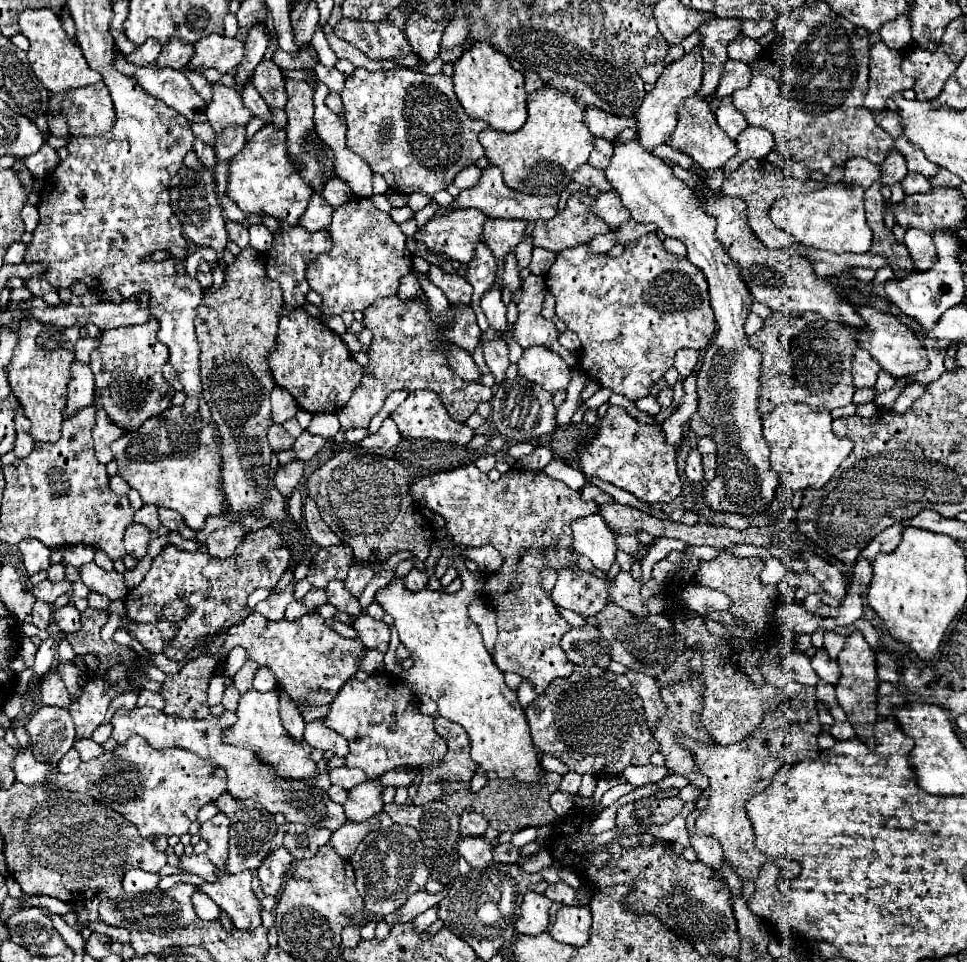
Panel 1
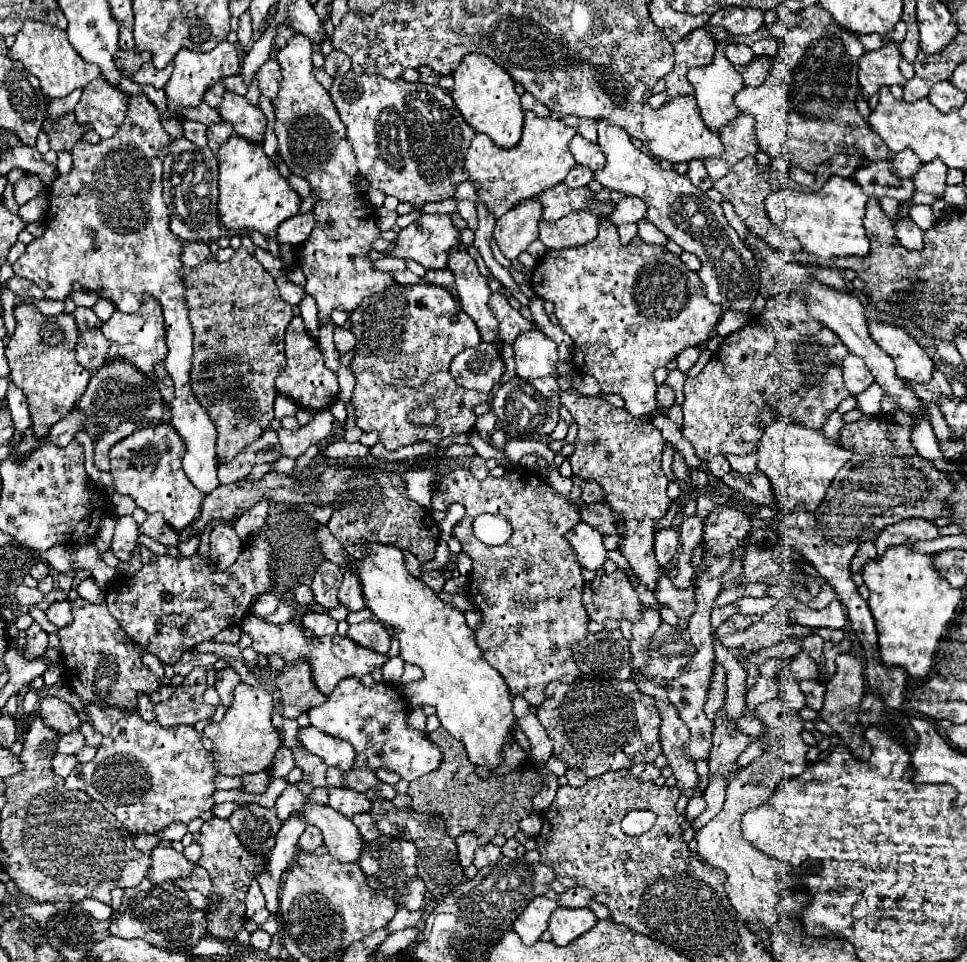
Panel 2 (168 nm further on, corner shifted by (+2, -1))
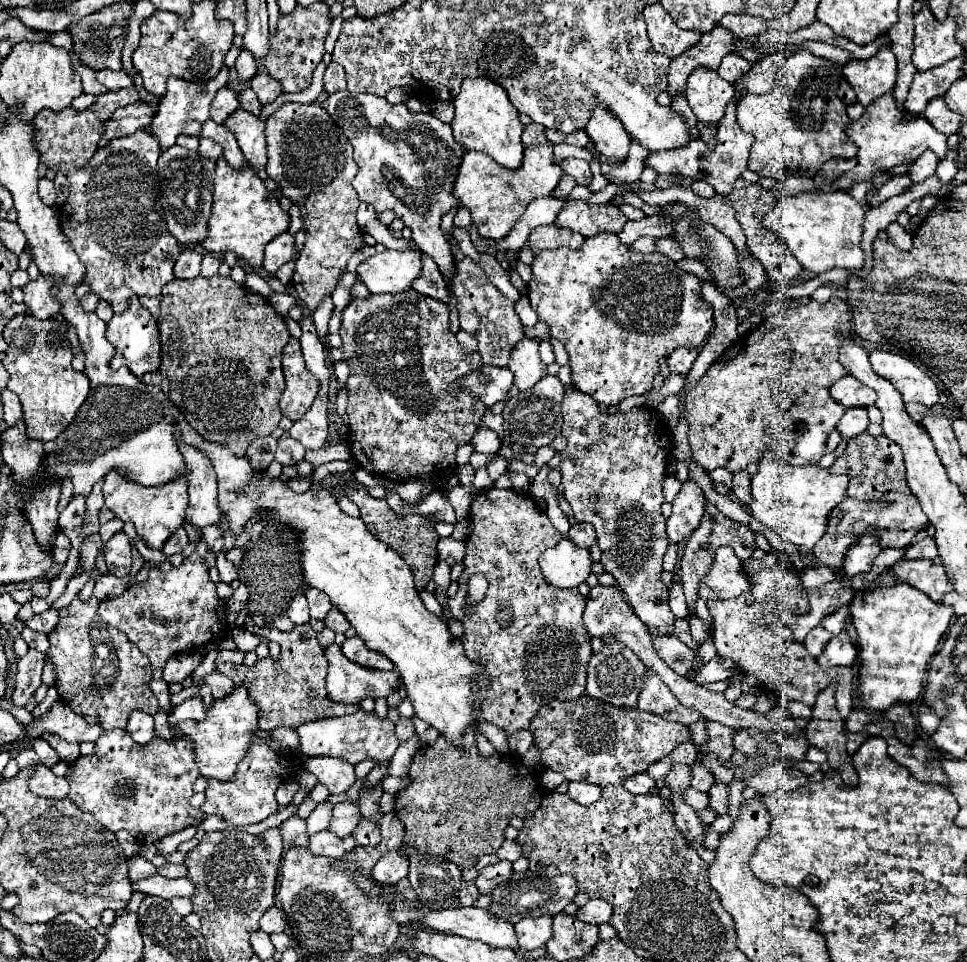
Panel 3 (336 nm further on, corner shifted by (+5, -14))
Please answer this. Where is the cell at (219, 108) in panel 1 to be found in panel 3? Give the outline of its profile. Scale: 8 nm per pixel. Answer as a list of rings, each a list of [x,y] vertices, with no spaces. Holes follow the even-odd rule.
[[[237,109],[225,123],[223,123],[235,137],[245,155],[245,159],[255,167],[263,169],[267,165],[267,141],[265,141],[265,123],[243,111]]]

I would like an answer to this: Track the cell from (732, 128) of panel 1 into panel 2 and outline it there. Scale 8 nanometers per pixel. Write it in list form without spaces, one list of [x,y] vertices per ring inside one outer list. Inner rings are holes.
[[[718,42],[714,60],[708,66],[694,68],[694,70],[688,72],[688,80],[694,86],[694,98],[698,100],[698,108],[700,108],[702,120],[712,130],[720,130],[720,128],[728,126],[740,114],[738,108],[734,106],[734,94],[744,86],[740,74],[734,70],[732,62],[728,62],[728,58],[724,56],[724,46],[726,46],[724,42]]]

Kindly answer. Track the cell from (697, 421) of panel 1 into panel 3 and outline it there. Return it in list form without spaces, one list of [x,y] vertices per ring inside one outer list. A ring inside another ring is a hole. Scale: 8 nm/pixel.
[[[833,295],[833,299],[823,305],[809,301],[807,305],[785,309],[779,315],[761,321],[751,333],[739,337],[707,369],[695,387],[685,391],[683,411],[689,423],[687,437],[695,461],[709,473],[717,467],[725,467],[735,473],[745,469],[749,463],[761,460],[766,451],[773,451],[777,457],[795,467],[815,465],[825,453],[827,435],[837,427],[845,411],[845,407],[829,395],[829,387],[837,379],[849,375],[849,371],[839,363],[837,331],[851,334],[851,330],[853,313],[847,301]]]

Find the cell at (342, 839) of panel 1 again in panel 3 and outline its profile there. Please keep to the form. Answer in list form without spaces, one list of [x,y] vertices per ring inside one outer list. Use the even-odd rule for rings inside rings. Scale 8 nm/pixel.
[[[361,819],[359,825],[355,827],[353,831],[353,839],[359,843],[359,845],[377,845],[381,841],[381,835],[379,835],[379,827],[375,821],[371,819]]]

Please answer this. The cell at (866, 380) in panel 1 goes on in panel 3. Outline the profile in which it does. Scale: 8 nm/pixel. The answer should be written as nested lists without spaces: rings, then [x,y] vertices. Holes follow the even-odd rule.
[[[851,375],[835,381],[833,387],[831,387],[831,395],[845,409],[851,409],[851,407],[871,407],[877,401],[875,391],[871,387],[863,385],[861,381],[853,379]]]

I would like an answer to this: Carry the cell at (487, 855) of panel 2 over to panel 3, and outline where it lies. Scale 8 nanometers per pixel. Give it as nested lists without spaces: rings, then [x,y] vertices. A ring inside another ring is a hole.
[[[499,861],[499,863],[495,863],[495,865],[487,865],[487,867],[479,873],[479,877],[477,877],[477,881],[475,881],[475,887],[479,889],[481,895],[489,895],[495,887],[503,885],[505,881],[509,881],[511,873],[513,873],[513,867],[511,867],[509,861]]]

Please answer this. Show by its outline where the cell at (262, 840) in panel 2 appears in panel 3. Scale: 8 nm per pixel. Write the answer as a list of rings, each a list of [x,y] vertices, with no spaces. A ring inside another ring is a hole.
[[[295,815],[287,819],[279,829],[285,845],[303,845],[303,847],[309,845],[309,833],[305,833],[305,819]]]

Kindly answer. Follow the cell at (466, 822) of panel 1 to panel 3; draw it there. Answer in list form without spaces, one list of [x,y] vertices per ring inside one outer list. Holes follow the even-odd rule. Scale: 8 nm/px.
[[[463,883],[461,891],[459,891],[459,907],[469,907],[469,905],[475,907],[477,899],[479,899],[477,887],[473,883]]]

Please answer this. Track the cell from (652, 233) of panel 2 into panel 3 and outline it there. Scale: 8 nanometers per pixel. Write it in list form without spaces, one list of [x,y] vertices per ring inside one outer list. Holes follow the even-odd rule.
[[[673,237],[659,239],[659,243],[657,243],[657,251],[669,255],[673,261],[681,261],[681,259],[685,259],[685,253],[681,251],[681,243],[677,243],[677,239],[673,239]]]

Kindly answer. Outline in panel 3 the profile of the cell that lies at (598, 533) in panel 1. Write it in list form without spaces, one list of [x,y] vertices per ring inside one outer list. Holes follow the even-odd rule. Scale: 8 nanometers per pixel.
[[[561,539],[555,547],[539,555],[539,567],[547,583],[557,587],[577,587],[585,583],[591,573],[591,557],[587,549]]]

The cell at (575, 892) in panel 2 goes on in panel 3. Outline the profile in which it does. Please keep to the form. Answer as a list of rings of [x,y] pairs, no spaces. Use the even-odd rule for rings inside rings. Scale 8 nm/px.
[[[591,899],[587,905],[583,905],[579,911],[577,911],[577,917],[583,919],[585,923],[591,923],[591,925],[601,925],[601,923],[609,923],[613,915],[613,907],[609,901],[605,899]]]

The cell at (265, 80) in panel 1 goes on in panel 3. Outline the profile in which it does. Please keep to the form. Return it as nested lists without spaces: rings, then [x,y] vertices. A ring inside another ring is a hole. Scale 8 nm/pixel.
[[[257,73],[251,79],[251,89],[257,93],[263,105],[273,103],[277,95],[281,95],[281,83],[277,83],[277,79],[273,79],[269,73]]]

